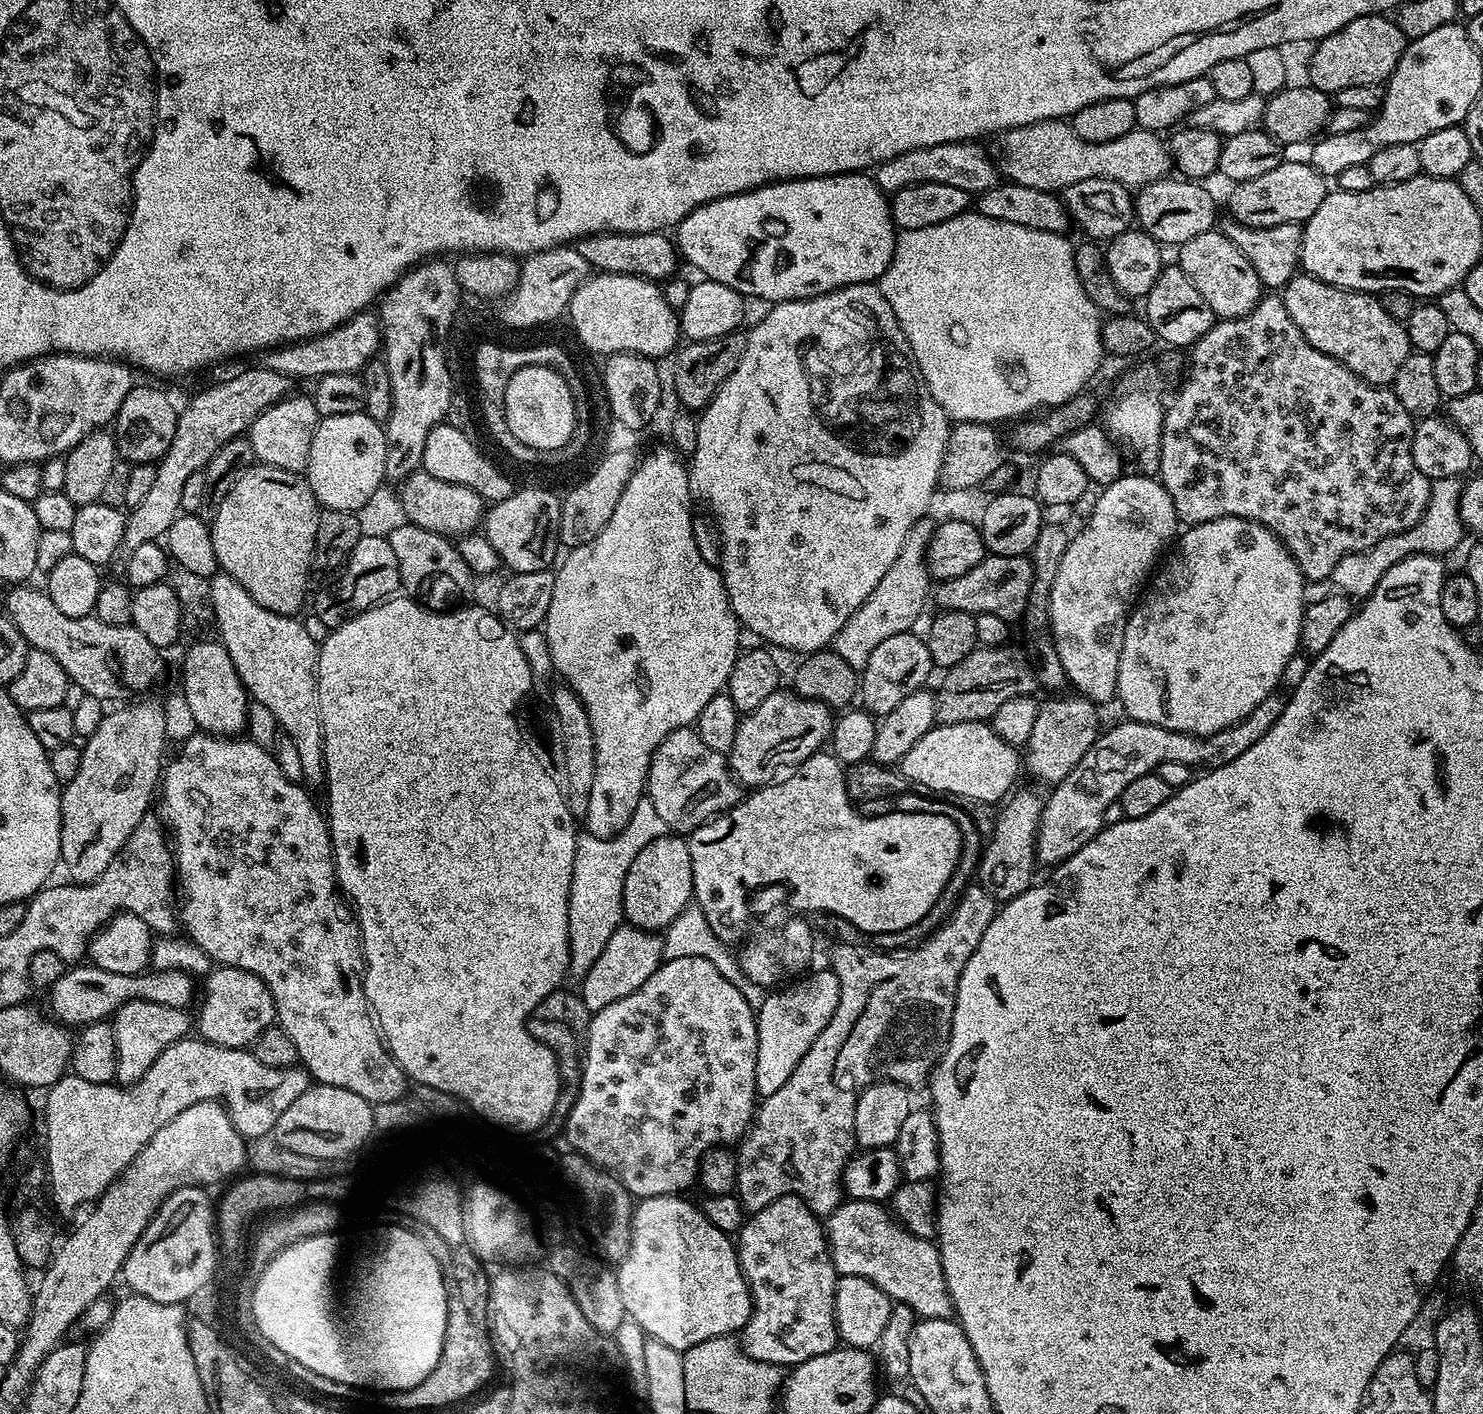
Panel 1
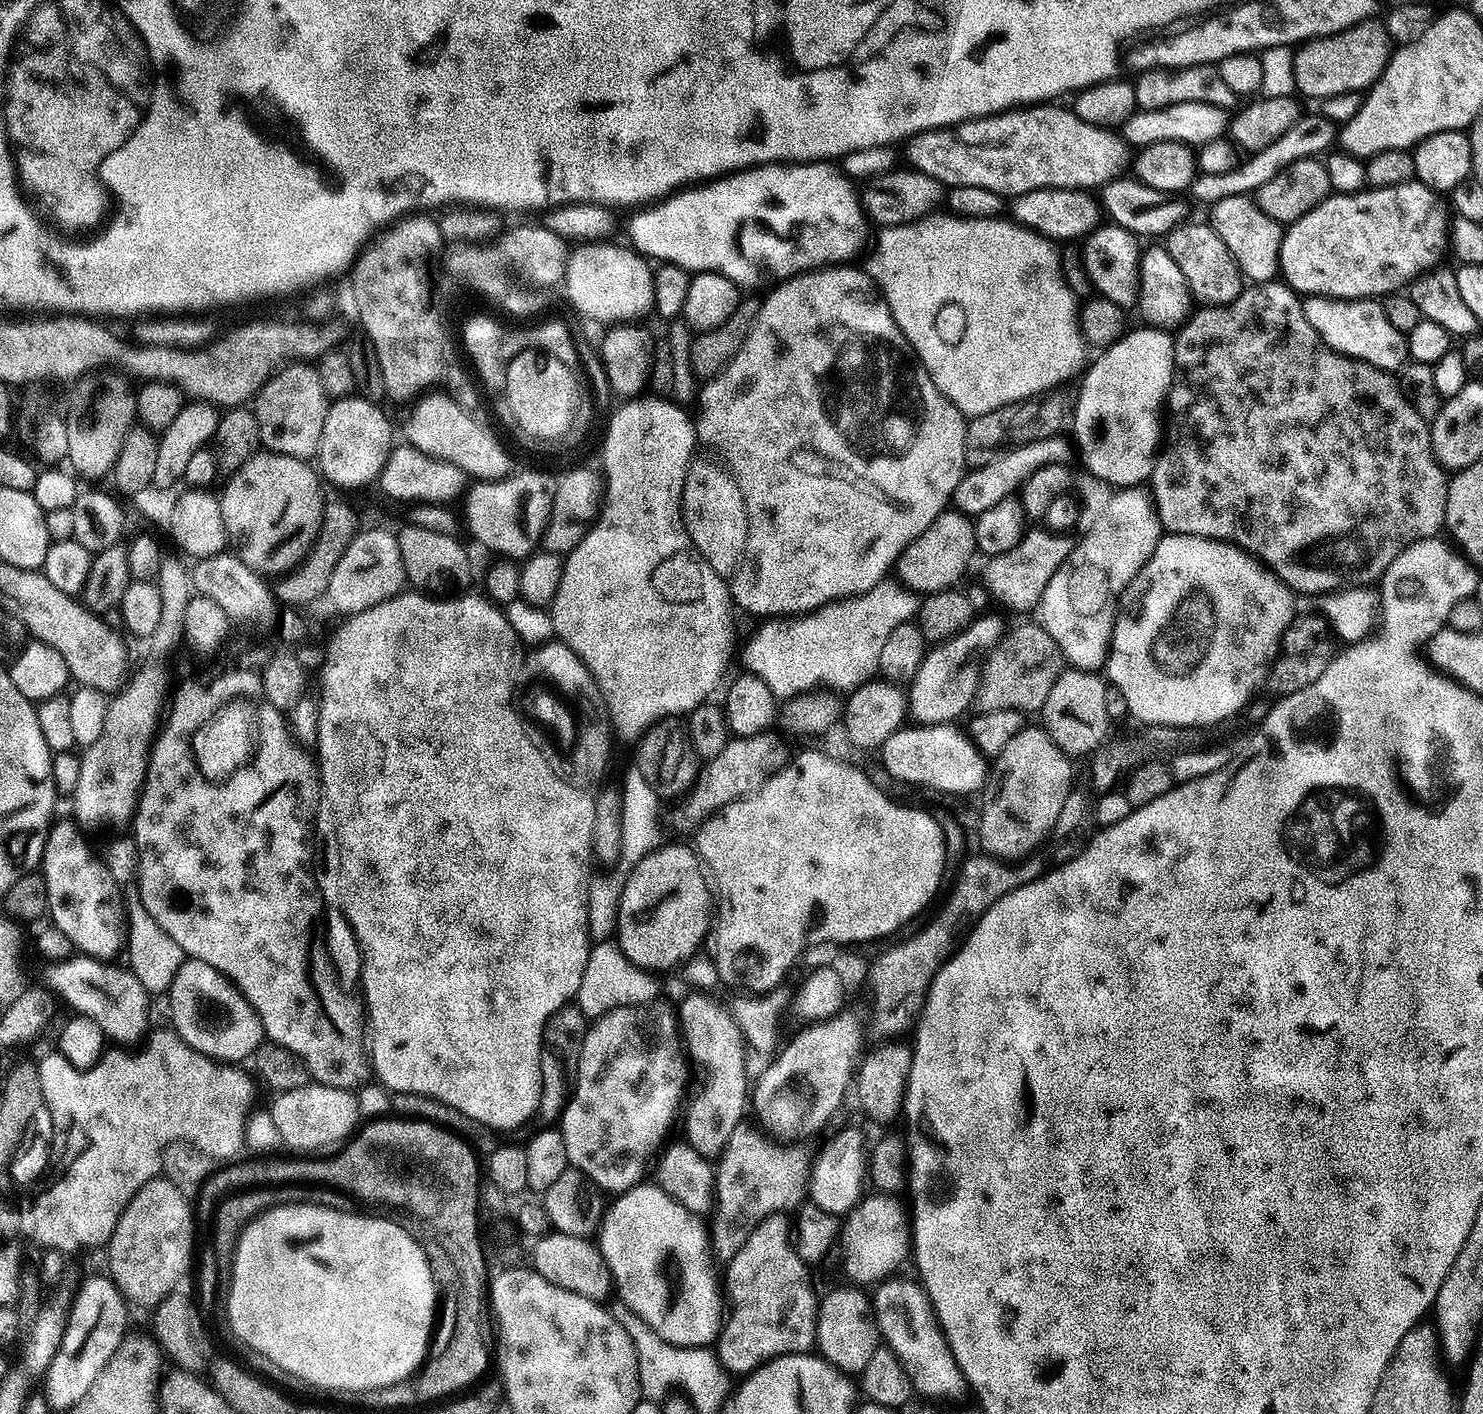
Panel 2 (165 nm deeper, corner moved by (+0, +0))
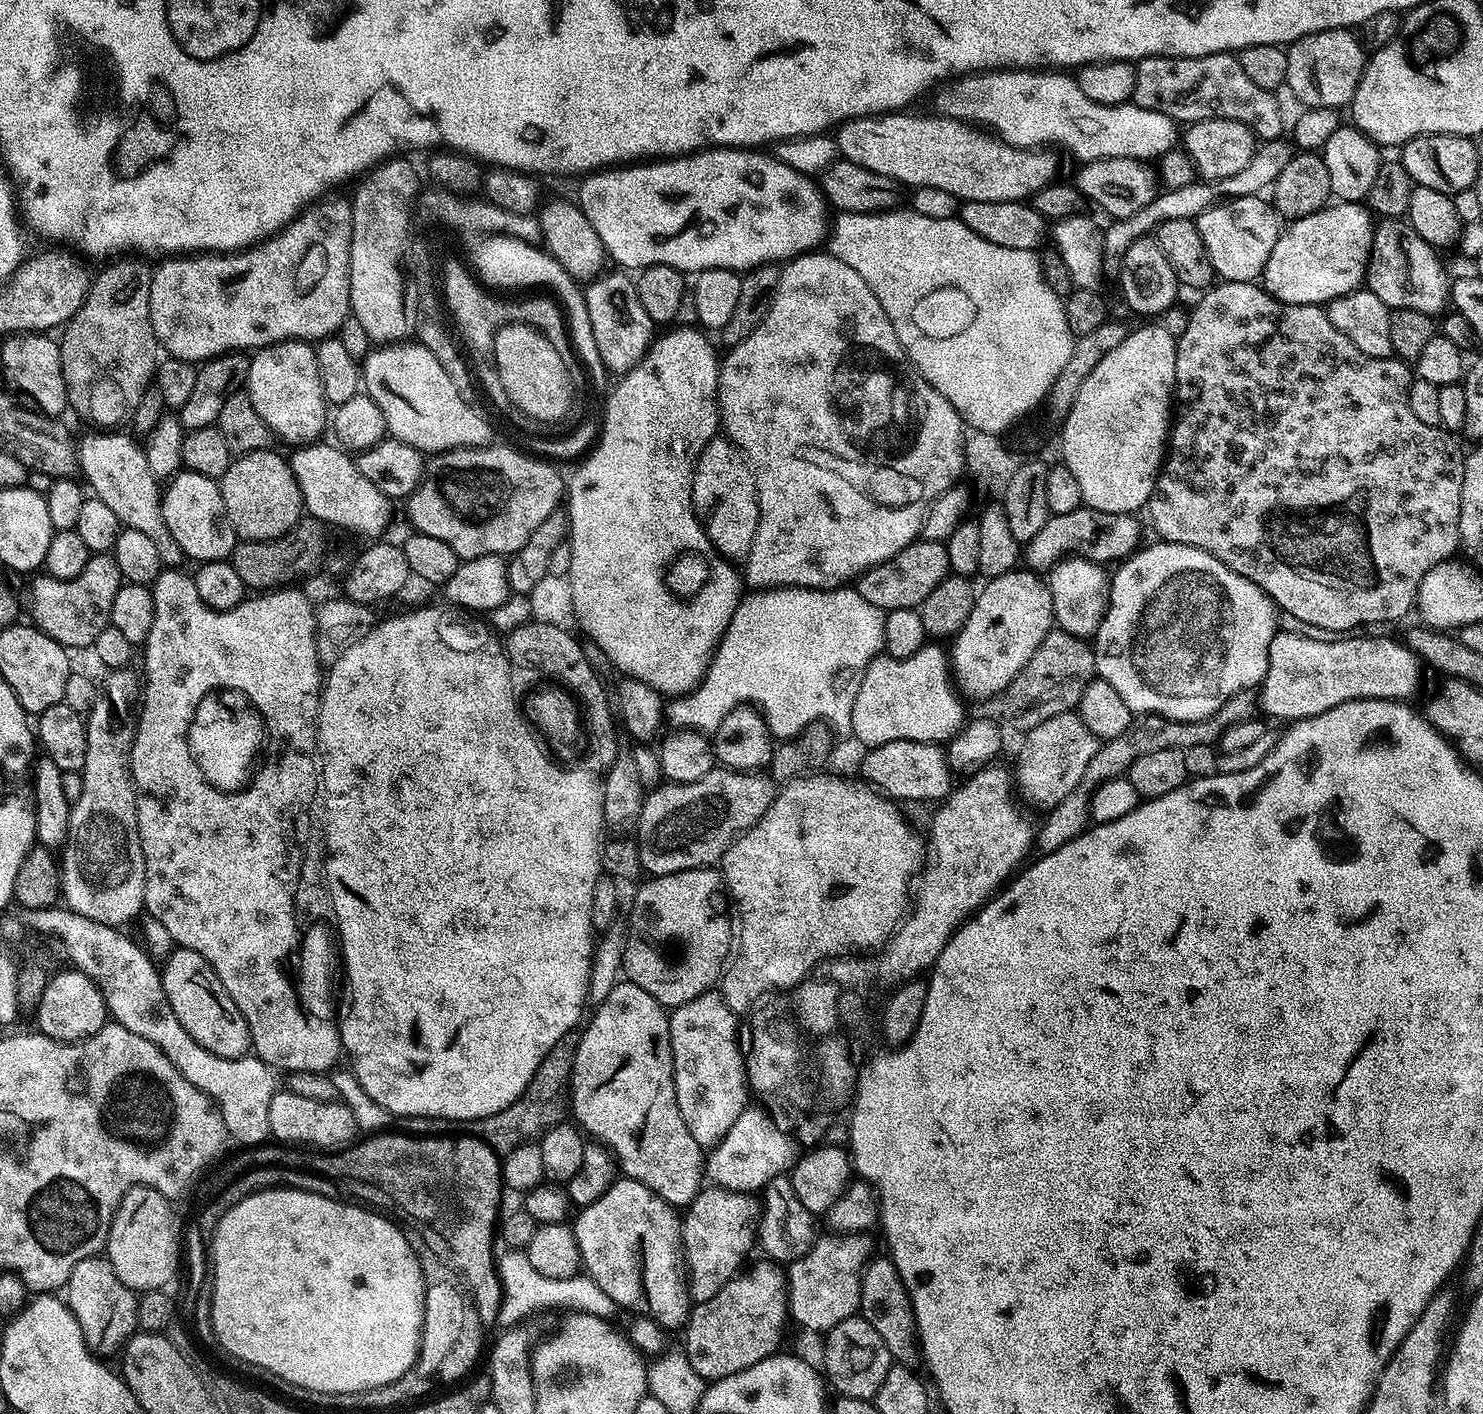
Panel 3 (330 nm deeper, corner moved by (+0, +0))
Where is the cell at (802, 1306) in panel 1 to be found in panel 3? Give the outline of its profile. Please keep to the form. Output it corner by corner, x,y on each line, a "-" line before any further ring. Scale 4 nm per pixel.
760,1258
749,1272
744,1270
733,1276
717,1296
699,1301
689,1311
688,1322
682,1329
682,1351
705,1382
730,1378
730,1374
738,1374
754,1366
754,1362
777,1355
776,1347
787,1324
790,1313
785,1269
779,1263

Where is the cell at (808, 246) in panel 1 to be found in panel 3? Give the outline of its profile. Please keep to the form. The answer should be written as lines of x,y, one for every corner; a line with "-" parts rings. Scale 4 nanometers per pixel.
705,148
691,154
681,154
675,158
660,158
655,162
636,162
631,166
616,166
611,170
601,170
595,174
588,174
579,181
580,197
578,203
580,209
586,214
590,226
602,238
605,253
617,260
619,267
624,270
636,268
643,270
661,264
677,268
685,274
699,274
711,268
725,268
731,272
745,273
750,268
761,268
763,264
776,264
787,262
794,256
802,256
806,252
815,252
825,243
830,232
830,205
820,190
820,185
815,179
790,166
786,166
775,155
763,156
760,150
745,150
742,148

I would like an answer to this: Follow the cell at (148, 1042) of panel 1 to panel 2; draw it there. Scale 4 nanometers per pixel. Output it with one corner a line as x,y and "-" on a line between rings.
77,954
72,959
57,964
45,963
42,984
57,1001
65,1000
72,1007
73,1013
98,1022
109,1041
120,1046
132,1046
143,1041
149,1031
150,993
127,967
115,968
114,965
112,962
94,960
90,956

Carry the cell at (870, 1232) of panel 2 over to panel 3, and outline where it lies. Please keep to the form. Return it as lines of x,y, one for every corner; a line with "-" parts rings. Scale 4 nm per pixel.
849,1232
847,1234
821,1235
813,1244
811,1250
802,1258
791,1261
787,1265
786,1275
788,1277
788,1311
791,1319
796,1320
804,1328
812,1332
826,1334
838,1322
857,1315
860,1307
860,1278
864,1269
868,1267
869,1260
873,1259
872,1236
863,1232

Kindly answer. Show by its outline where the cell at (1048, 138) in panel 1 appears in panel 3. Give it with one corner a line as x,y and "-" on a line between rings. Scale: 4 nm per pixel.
908,114
861,116
858,120
849,120
839,125
835,138
840,147
841,157
858,166
866,166
866,170
874,170
874,174
886,174
890,178
900,180
913,189
938,186
938,190
954,194
960,202
1024,202
1057,179
1056,156
1052,152
1047,152
1047,147
1016,147
991,131
981,130
971,123
949,116
904,115

